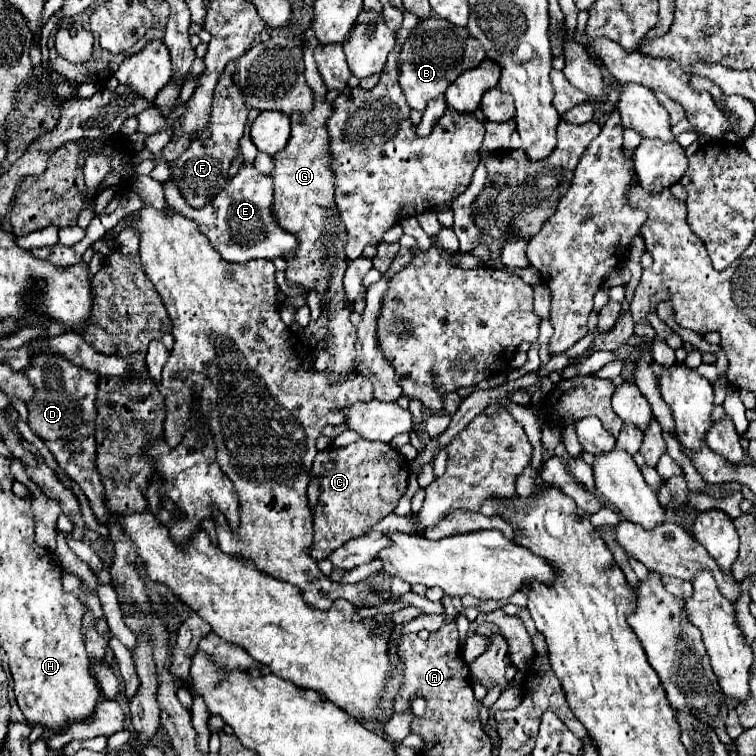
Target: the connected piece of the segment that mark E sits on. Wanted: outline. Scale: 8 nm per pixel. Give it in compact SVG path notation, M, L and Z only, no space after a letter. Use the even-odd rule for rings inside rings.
M245 164L235 178L229 180L229 184L203 208L189 208L189 204L179 194L179 188L173 182L163 182L167 206L171 206L177 214L185 218L193 218L199 230L207 236L207 240L217 248L217 252L227 262L249 262L255 258L271 260L275 256L283 256L289 250L297 248L297 238L289 232L283 232L273 214L271 214L271 202L273 202L273 180L259 170L255 170L251 164Z

